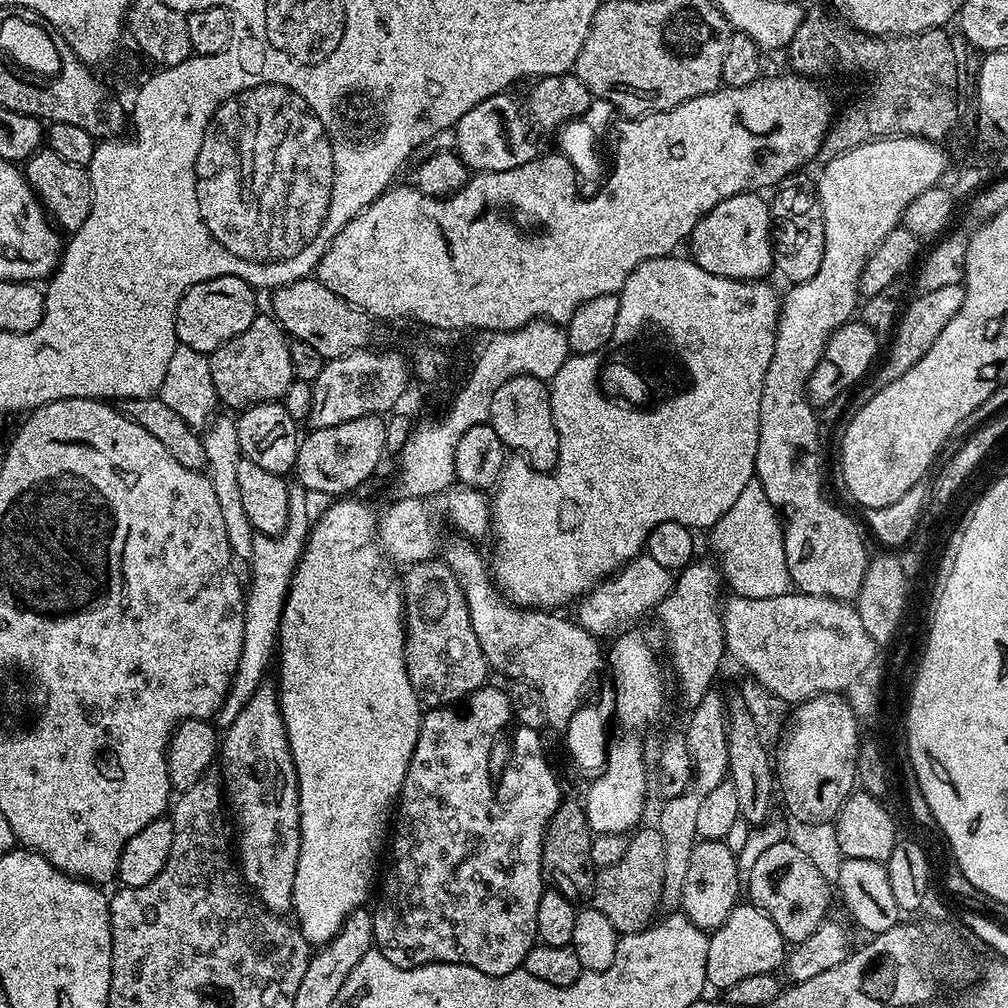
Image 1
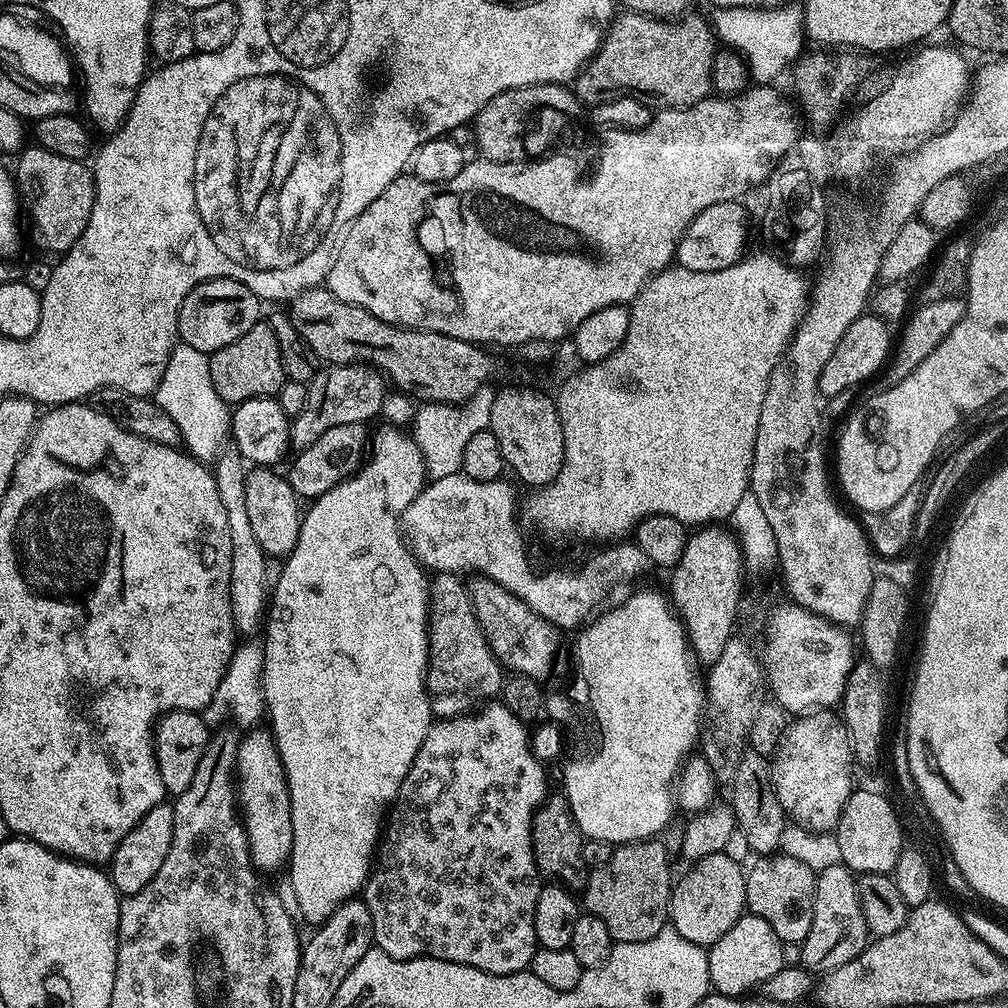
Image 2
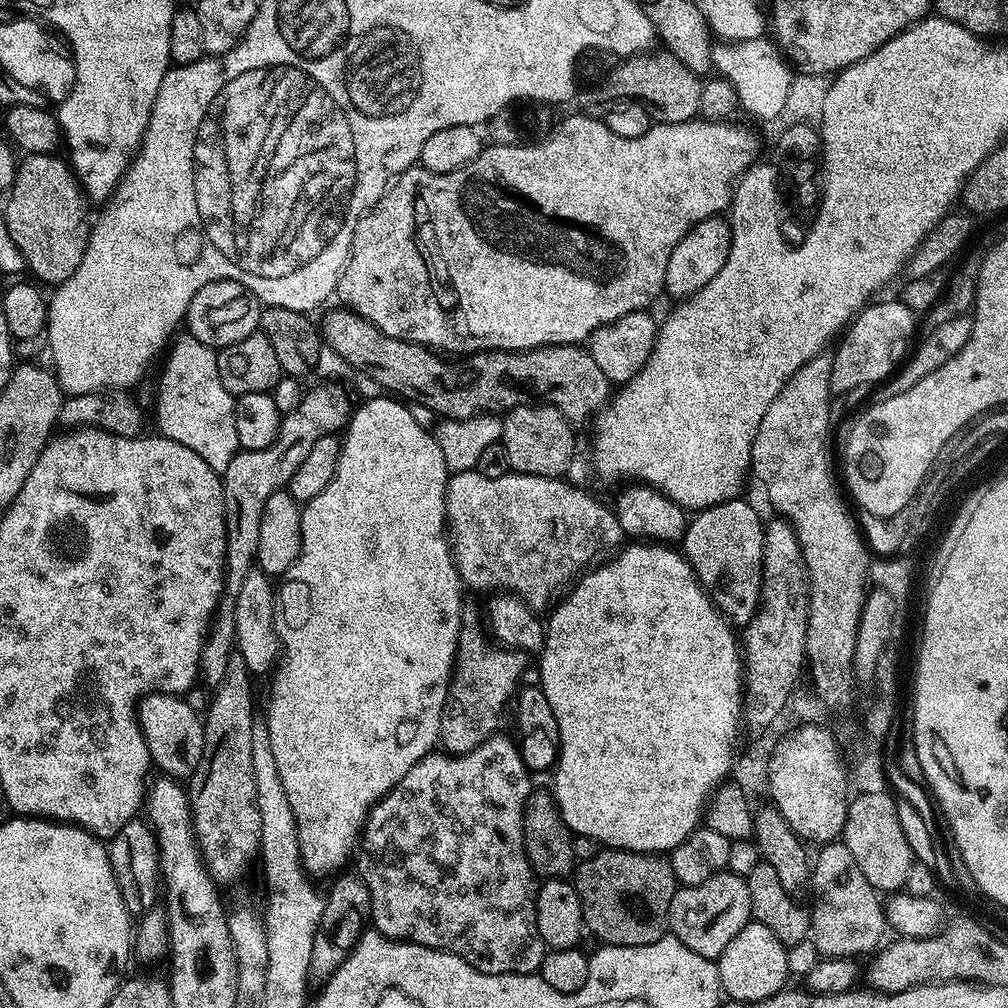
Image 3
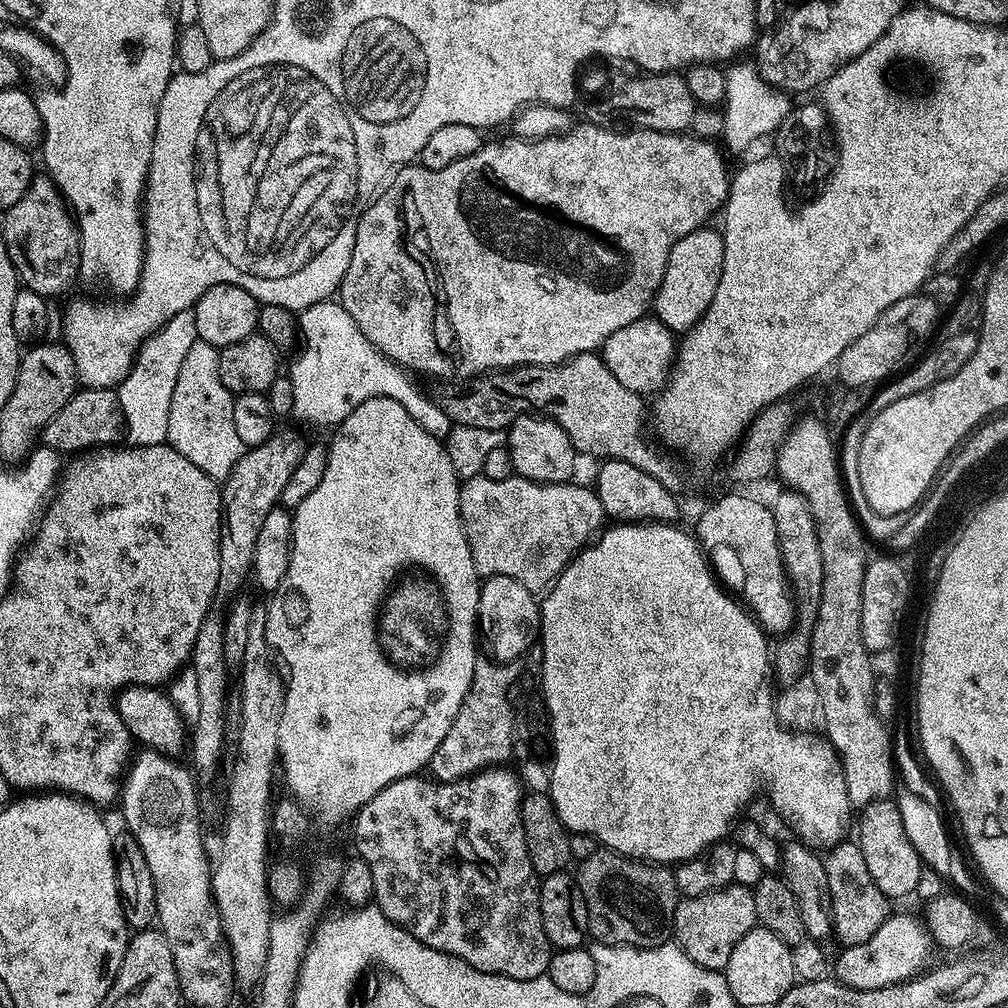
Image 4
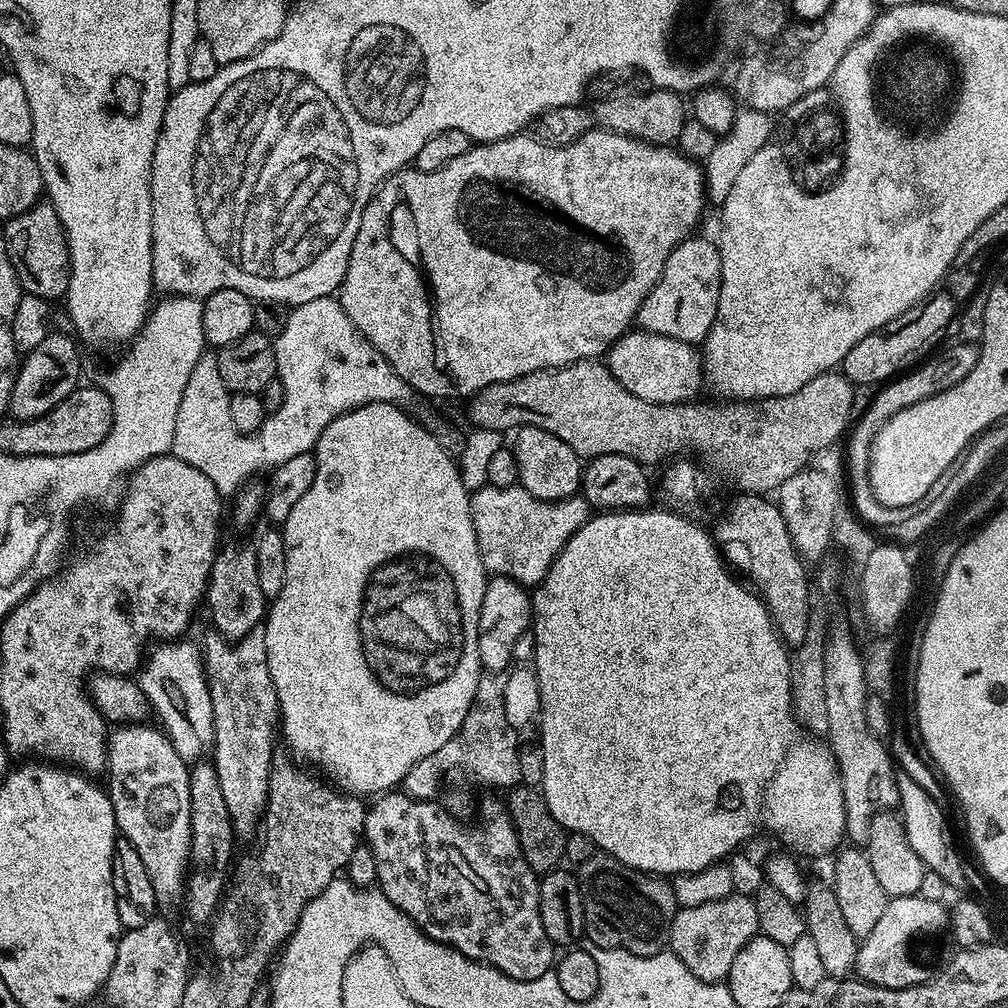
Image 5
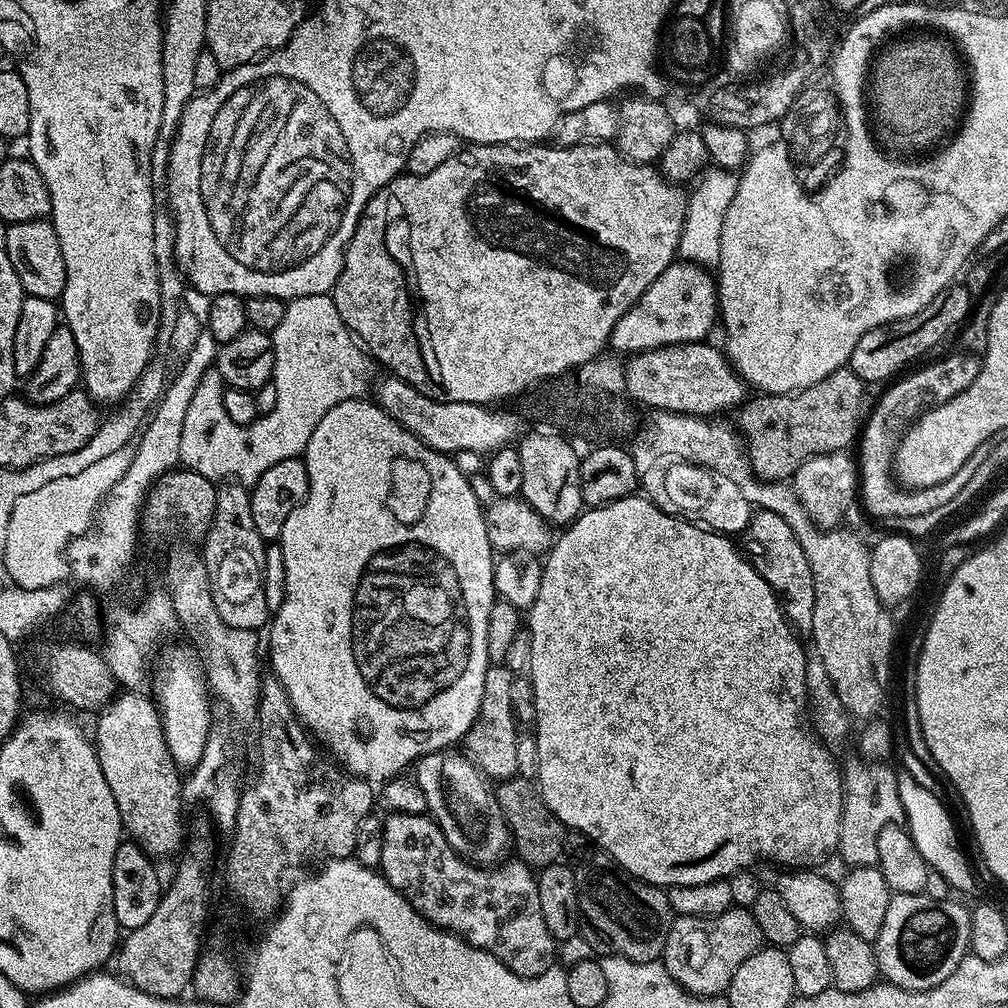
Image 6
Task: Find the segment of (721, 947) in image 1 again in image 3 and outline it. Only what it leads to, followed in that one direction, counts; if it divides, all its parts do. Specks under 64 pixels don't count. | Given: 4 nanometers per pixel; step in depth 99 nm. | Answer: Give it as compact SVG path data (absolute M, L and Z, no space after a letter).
M749 922L734 938L730 938L730 946L722 950L716 960L716 968L720 971L720 986L728 1000L738 1002L758 1002L770 998L774 994L785 991L790 973L787 968L788 948L764 924Z

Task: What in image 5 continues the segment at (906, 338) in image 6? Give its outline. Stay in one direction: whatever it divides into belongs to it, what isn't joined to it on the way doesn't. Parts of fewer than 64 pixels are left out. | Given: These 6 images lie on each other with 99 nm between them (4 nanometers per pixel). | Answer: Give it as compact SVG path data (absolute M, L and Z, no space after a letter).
M947 290L933 291L919 304L906 310L901 316L894 318L874 334L862 338L862 342L858 342L858 346L854 346L854 350L850 350L850 354L846 354L842 365L844 375L856 386L860 386L860 384L880 386L891 381L897 374L911 369L925 355L923 352L947 328L949 331L950 325L955 321L957 315L958 304L950 293Z

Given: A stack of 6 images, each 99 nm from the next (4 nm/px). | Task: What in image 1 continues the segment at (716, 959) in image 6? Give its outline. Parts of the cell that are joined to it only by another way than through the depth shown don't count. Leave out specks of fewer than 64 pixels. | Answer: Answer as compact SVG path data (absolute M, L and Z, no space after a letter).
M700 840L692 848L686 882L682 886L680 908L694 926L715 930L726 922L742 896L742 873L737 853L730 851L723 840Z

